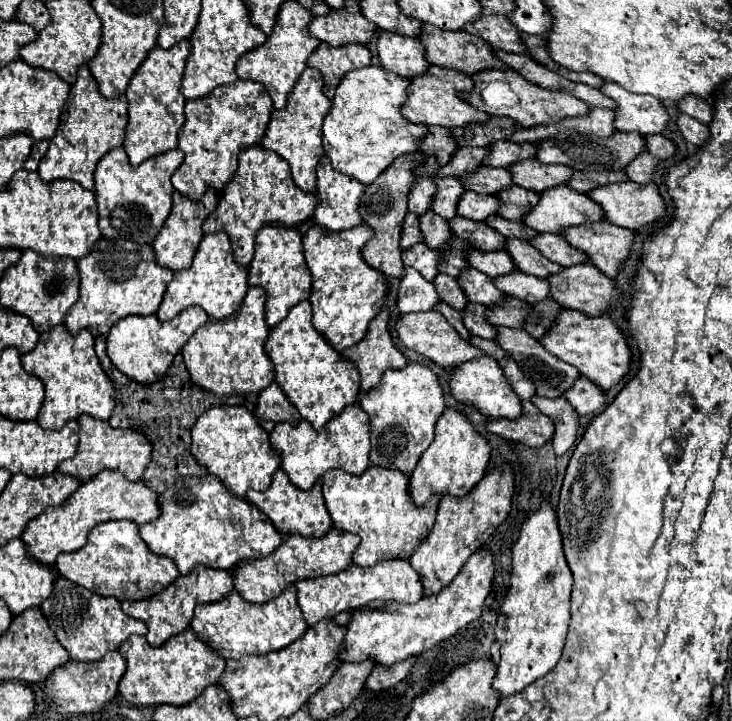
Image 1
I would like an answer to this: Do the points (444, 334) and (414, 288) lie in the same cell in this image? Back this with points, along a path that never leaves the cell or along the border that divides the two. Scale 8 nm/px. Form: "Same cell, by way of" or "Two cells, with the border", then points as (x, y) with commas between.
Two cells, with the border (401, 314), (423, 312), (435, 309)

